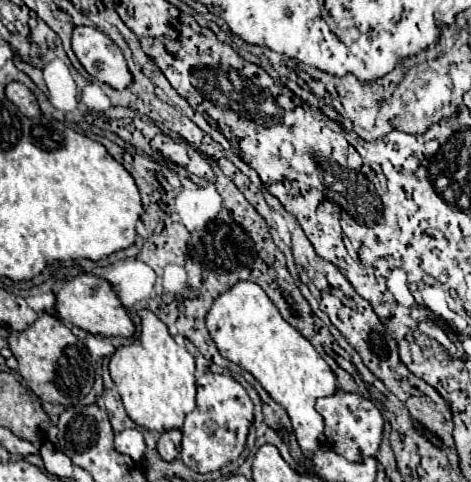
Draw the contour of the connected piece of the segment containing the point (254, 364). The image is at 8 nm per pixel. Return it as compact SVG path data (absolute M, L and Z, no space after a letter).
M237 282L213 302L207 314L207 328L221 356L251 372L269 396L285 408L301 450L313 456L323 448L323 416L315 410L315 400L333 396L339 390L337 376L311 342L283 320L265 290L255 282Z

